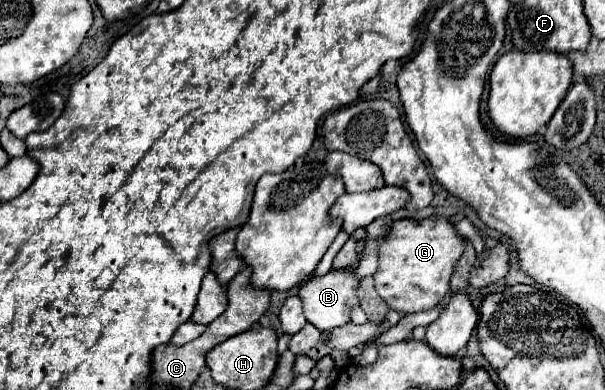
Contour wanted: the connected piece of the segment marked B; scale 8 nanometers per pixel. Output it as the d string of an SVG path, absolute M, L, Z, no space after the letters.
M331 269L327 275L323 277L313 277L307 283L301 285L299 289L299 297L303 299L303 309L305 309L305 317L311 325L315 325L321 331L331 331L335 327L343 327L347 325L351 319L351 309L355 305L359 305L359 297L357 297L357 289L359 289L361 279L357 279L355 271L347 271L347 269Z

